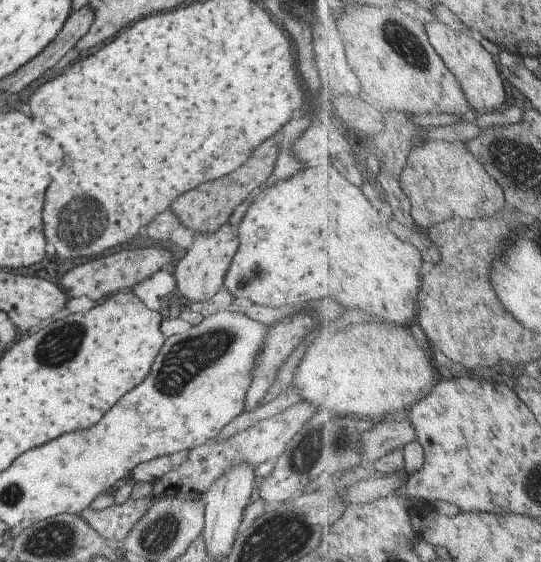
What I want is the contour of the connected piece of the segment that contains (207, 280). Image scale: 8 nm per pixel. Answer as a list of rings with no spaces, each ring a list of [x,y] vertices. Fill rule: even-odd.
[[[230,222],[218,226],[214,234],[194,233],[191,247],[179,254],[178,261],[175,262],[174,272],[172,272],[175,288],[180,293],[183,304],[192,302],[206,302],[216,296],[216,292],[223,287],[222,282],[230,260],[238,248],[237,226],[232,226]]]

